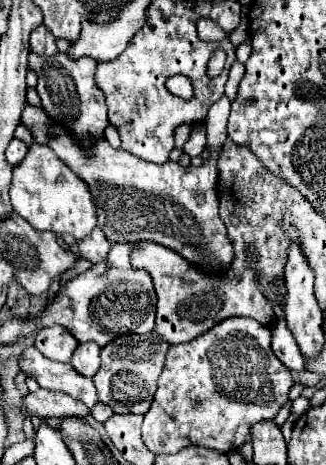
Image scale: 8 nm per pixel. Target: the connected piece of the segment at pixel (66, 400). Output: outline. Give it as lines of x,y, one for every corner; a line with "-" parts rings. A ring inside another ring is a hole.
39,389
35,393
29,393
25,397
25,407
31,411
31,415
39,419
49,417
87,417
91,411
85,407
85,403
61,393
61,391
45,391

